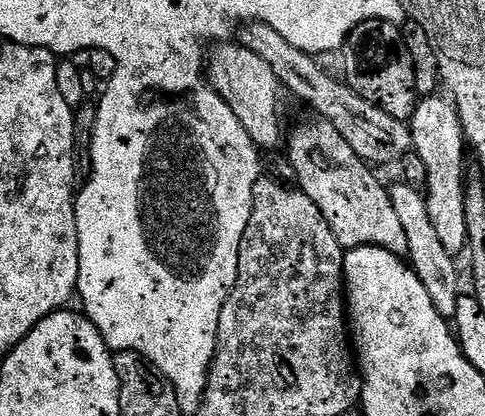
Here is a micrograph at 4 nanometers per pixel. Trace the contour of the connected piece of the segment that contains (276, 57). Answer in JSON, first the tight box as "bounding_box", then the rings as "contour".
{"bounding_box":[239,22,414,164],"contour":[[[255,22],[244,24],[239,31],[239,43],[240,46],[251,49],[256,55],[263,57],[267,65],[271,65],[271,73],[275,73],[275,77],[288,94],[290,91],[295,98],[302,99],[311,110],[317,111],[313,113],[335,125],[343,141],[347,141],[347,145],[351,145],[351,149],[355,149],[355,153],[366,163],[396,164],[405,154],[414,150],[410,124],[406,120],[391,117],[391,113],[383,113],[383,109],[359,97],[359,93],[351,90],[348,83],[340,78],[332,79],[317,64],[320,62],[314,56],[295,49],[295,45],[279,37],[279,33],[271,29],[271,25]]]}

